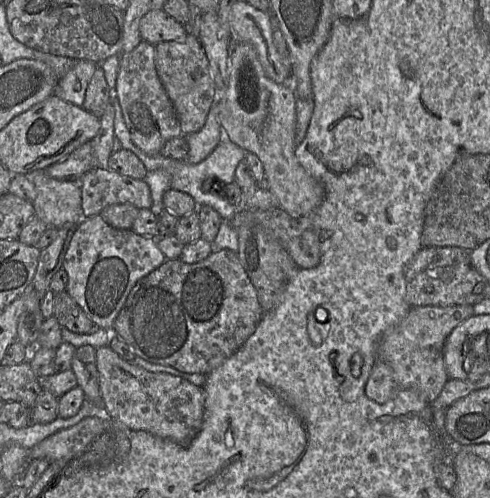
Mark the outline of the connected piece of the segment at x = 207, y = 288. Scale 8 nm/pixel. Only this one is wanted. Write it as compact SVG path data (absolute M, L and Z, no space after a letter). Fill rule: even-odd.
M214 250L207 258L194 264L185 263L180 259L166 259L161 266L140 279L129 293L123 308L114 321L112 330L130 346L136 356L149 362L171 366L182 372L209 374L239 350L255 332L263 314L264 311L259 303L256 289L242 266L238 253L232 250Z

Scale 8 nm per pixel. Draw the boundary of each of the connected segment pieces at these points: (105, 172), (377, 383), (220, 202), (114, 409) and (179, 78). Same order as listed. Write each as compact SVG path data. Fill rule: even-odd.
M93 168L79 179L81 189L81 206L84 218L99 215L101 211L116 204L131 204L141 209L151 209L153 205L151 191L144 180L121 175L107 168Z
M473 305L416 306L398 324L387 330L378 343L377 358L365 385L365 395L384 404L399 391L411 390L432 403L449 377L443 349L452 330L473 314Z
M222 129L222 140L214 151L203 161L198 164L191 164L186 160L176 160L162 155L148 155L139 149L133 142L133 147L139 159L145 165L147 171L163 170L170 174L171 183L170 187L174 190L185 192L192 196L198 206L210 206L216 212L219 213L223 221L232 223L235 215L238 212L238 208L232 205L227 197L224 195L225 188L235 180L235 170L240 161L243 161L246 151L232 142L228 135L223 132Z
M109 346L96 348L99 385L105 417L135 431L145 431L188 447L200 433L205 418L202 387L167 373L149 372L122 359Z
M191 33L175 41L155 45L158 77L173 104L183 135L200 131L212 105L216 105L216 86L209 61L199 39Z

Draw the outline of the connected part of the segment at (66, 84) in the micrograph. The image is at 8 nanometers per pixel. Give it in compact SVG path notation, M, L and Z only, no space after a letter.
M77 60L75 65L58 80L53 95L82 107L87 86L98 65L99 63L92 60Z

